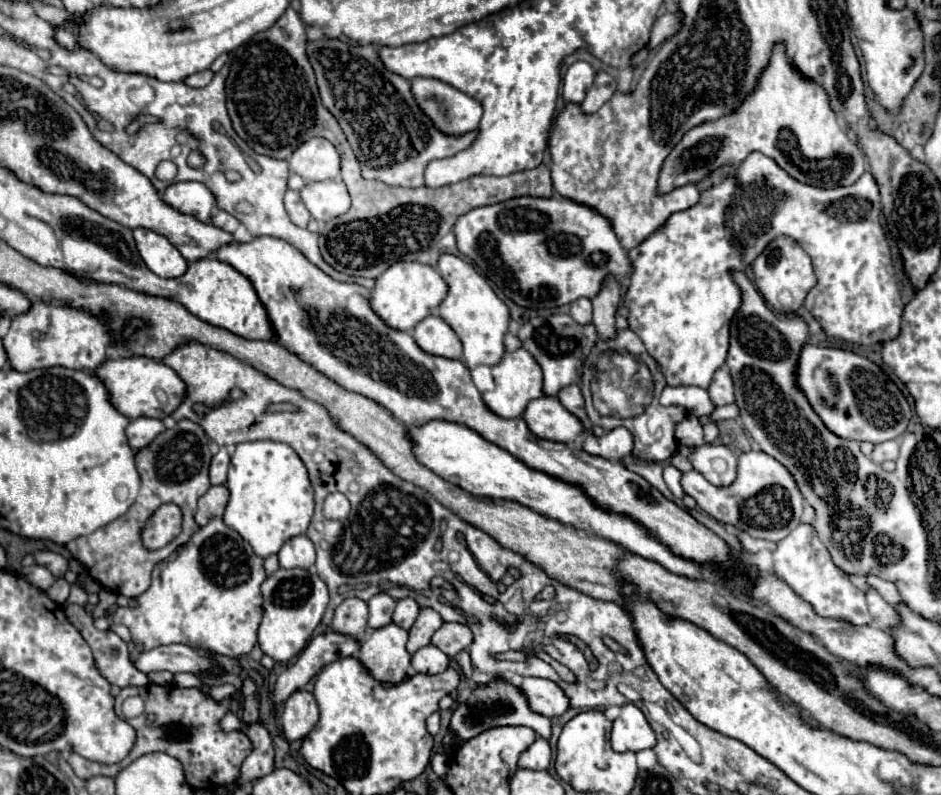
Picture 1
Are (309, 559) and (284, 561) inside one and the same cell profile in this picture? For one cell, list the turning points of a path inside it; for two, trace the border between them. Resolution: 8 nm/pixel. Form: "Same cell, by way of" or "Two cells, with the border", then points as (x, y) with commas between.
Same cell, by way of (292, 562)

